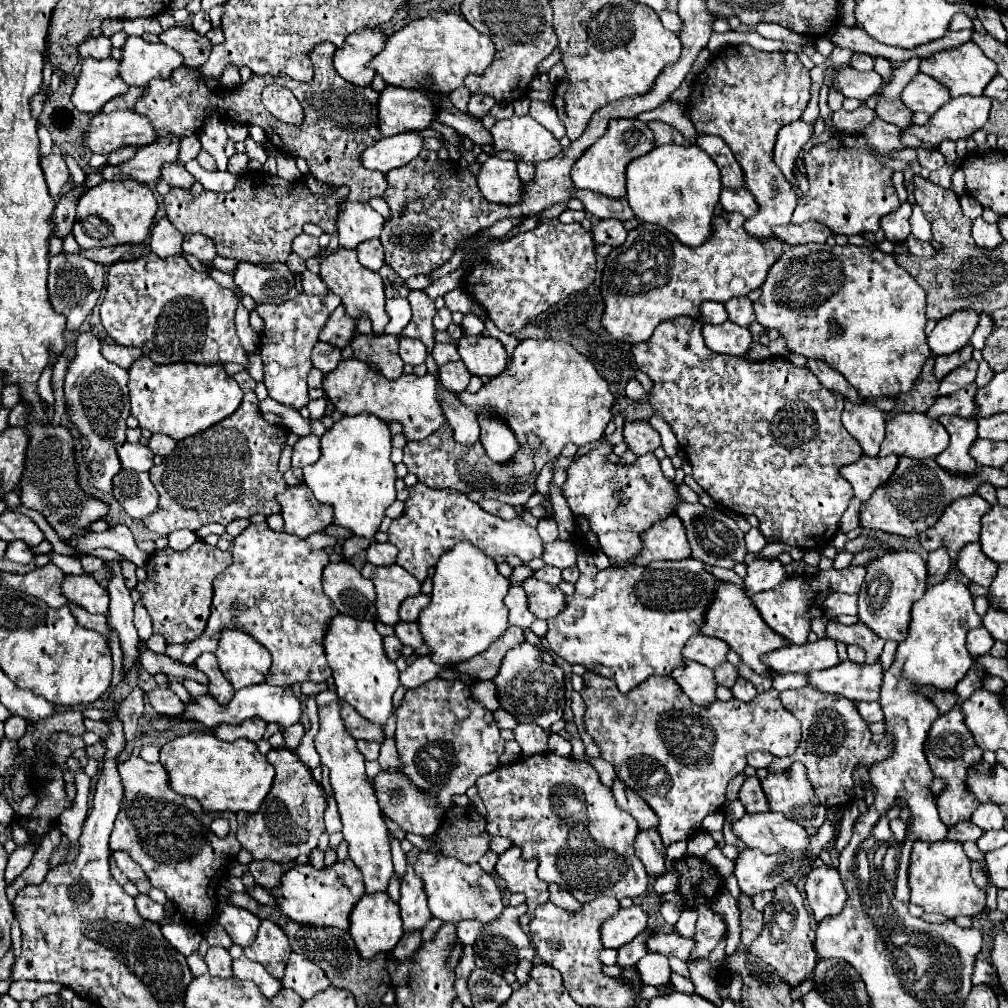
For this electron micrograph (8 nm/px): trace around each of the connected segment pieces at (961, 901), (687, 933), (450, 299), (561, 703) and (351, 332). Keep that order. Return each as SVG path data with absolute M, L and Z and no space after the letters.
M915 841L909 865L911 903L923 907L925 913L941 913L947 919L959 915L975 917L985 909L985 893L973 883L971 859L965 855L963 845L955 841Z
M693 909L683 911L681 919L675 925L675 931L679 935L683 935L683 937L693 937L695 935L695 921L697 921L697 913Z
M455 289L455 291L445 293L443 299L445 299L445 305L447 305L451 311L461 311L461 313L471 311L471 303L469 303L467 295L465 295L461 289Z
M521 643L513 647L503 663L499 673L495 675L495 685L499 693L501 707L517 717L519 723L537 723L545 731L561 719L565 707L565 681L563 669L557 665L549 665L541 659L539 649L529 643Z
M339 305L331 313L327 325L323 327L323 331L319 335L319 341L331 343L331 345L335 345L339 349L345 349L351 343L353 337L355 337L355 319L347 317L343 305Z

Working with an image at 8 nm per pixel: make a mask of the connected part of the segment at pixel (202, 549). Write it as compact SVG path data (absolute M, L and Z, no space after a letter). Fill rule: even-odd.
M197 539L185 551L165 547L151 553L145 565L147 581L139 583L135 589L139 591L141 601L153 619L155 633L163 635L167 643L189 643L199 637L209 619L213 581L223 569L227 569L227 565L231 565L231 553L221 551L203 539Z

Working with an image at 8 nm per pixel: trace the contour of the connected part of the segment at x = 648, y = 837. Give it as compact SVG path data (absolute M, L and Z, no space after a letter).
M647 829L637 835L635 853L643 861L649 877L661 877L665 873L665 849L657 829Z

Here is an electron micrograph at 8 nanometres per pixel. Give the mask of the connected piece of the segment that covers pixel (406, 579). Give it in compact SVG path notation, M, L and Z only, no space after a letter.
M365 563L363 577L371 579L377 593L377 617L385 625L395 625L399 621L399 605L403 599L419 595L421 583L403 567L389 565L389 567L377 567L371 563Z

